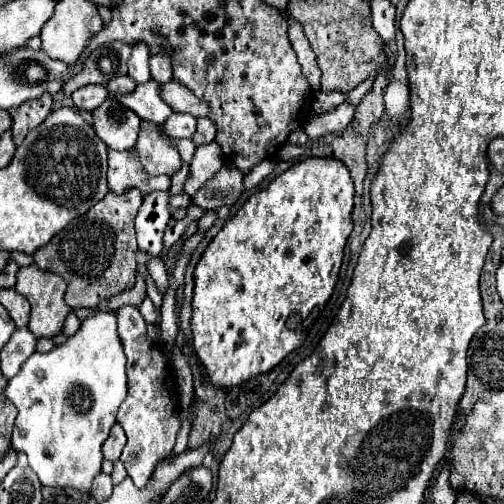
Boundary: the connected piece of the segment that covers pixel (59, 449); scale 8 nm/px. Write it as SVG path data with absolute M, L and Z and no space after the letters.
M94 309L90 317L80 321L80 329L72 337L48 353L30 355L20 371L8 381L6 397L18 409L12 447L28 455L32 471L46 487L74 487L88 493L92 479L100 473L104 459L100 447L106 441L110 427L116 423L118 407L126 397L126 355L116 323L114 309Z

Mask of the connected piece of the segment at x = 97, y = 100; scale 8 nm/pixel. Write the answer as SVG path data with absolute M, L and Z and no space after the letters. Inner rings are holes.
M84 85L72 93L72 101L78 109L92 111L106 99L106 95L108 91L104 85Z

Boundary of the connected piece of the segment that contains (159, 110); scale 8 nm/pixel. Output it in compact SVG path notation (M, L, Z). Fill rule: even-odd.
M152 79L148 83L138 85L132 93L118 95L116 99L120 103L128 105L128 109L132 109L136 115L140 115L140 119L148 119L158 125L162 125L168 119L168 115L172 113L170 105L162 97L160 83L152 81Z

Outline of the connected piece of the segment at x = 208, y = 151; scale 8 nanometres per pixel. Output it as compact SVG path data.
M216 143L198 147L194 153L194 159L190 163L190 175L184 185L184 193L188 193L192 197L210 177L214 177L220 171L222 165L224 165L224 159L222 159L220 147Z

